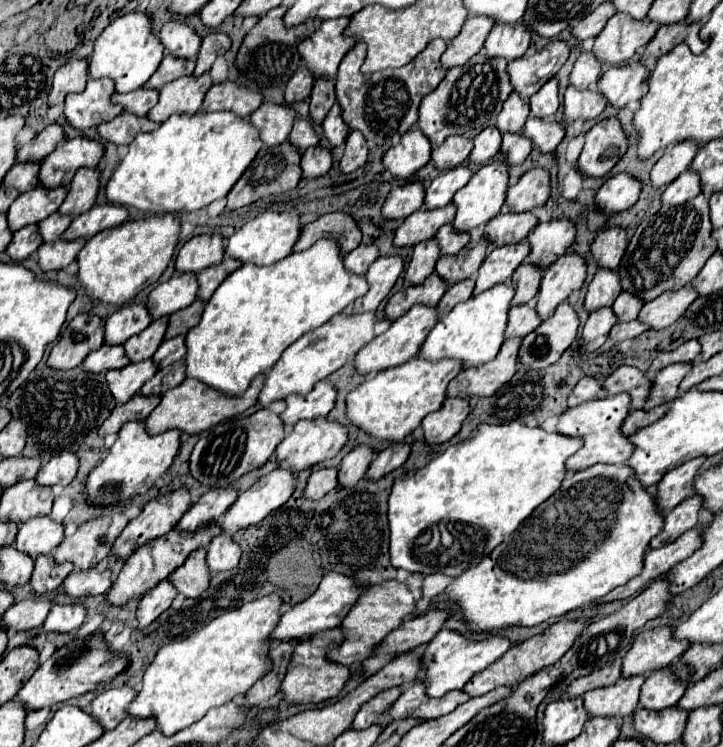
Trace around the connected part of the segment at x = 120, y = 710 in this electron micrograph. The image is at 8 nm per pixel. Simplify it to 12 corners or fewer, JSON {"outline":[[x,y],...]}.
{"outline":[[130,687],[102,691],[88,713],[110,731],[136,697]]}

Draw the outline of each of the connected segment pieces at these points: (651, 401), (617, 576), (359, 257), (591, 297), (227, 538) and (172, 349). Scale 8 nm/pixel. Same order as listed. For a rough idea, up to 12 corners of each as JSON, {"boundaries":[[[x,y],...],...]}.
{"boundaries":[[[670,365],[652,379],[644,409],[674,401],[692,365]],[[632,469],[566,475],[432,599],[534,627],[642,569],[664,525]],[[358,245],[344,259],[348,271],[364,275],[378,259],[376,245]],[[600,269],[590,281],[584,307],[610,307],[622,293],[620,273]],[[222,533],[208,545],[212,575],[234,569],[242,549]],[[186,337],[162,341],[154,359],[160,367],[186,355]]]}

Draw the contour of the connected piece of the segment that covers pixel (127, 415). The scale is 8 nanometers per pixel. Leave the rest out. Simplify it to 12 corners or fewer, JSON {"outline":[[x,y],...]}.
{"outline":[[136,393],[118,405],[100,427],[100,435],[118,433],[132,419],[144,421],[160,403],[158,395]]}

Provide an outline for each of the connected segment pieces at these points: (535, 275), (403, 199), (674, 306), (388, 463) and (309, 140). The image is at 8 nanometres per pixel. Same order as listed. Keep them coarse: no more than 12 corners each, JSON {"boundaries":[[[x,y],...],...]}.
{"boundaries":[[[528,261],[512,275],[512,305],[530,303],[540,289],[542,269]],[[424,181],[404,183],[384,203],[386,219],[406,219],[424,203]],[[688,283],[648,301],[638,321],[650,329],[672,325],[698,297]],[[392,443],[370,463],[366,477],[380,479],[410,455],[408,443]],[[298,119],[288,137],[300,151],[320,143],[310,121]]]}

